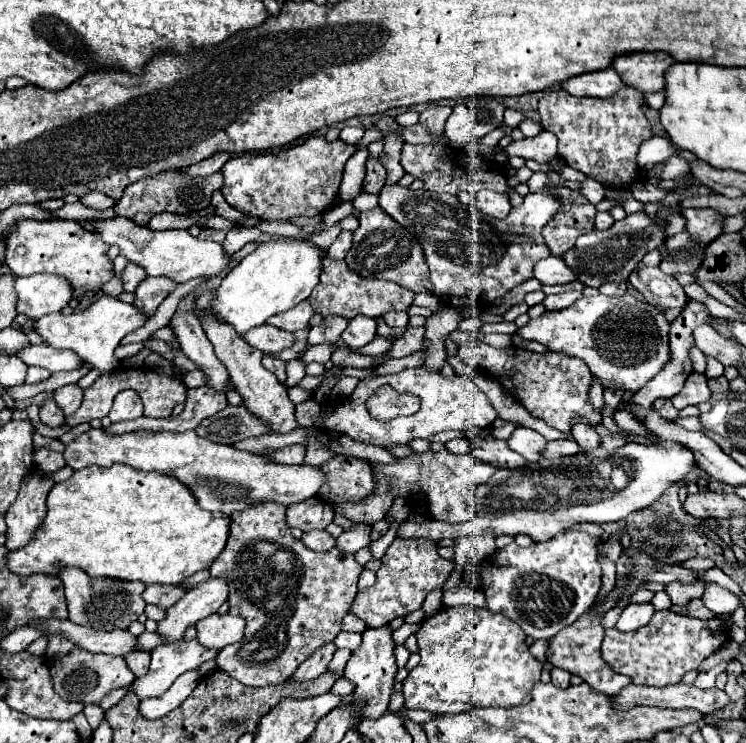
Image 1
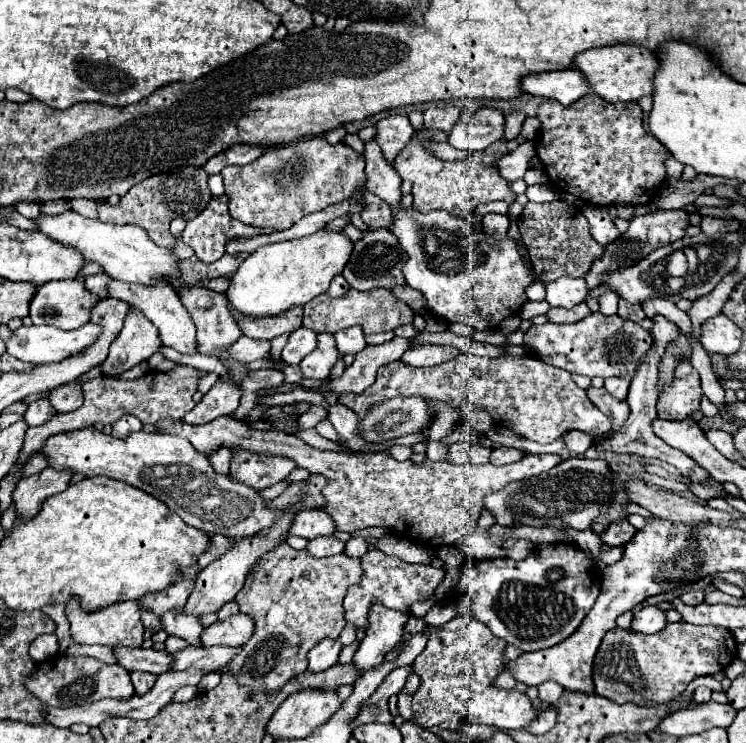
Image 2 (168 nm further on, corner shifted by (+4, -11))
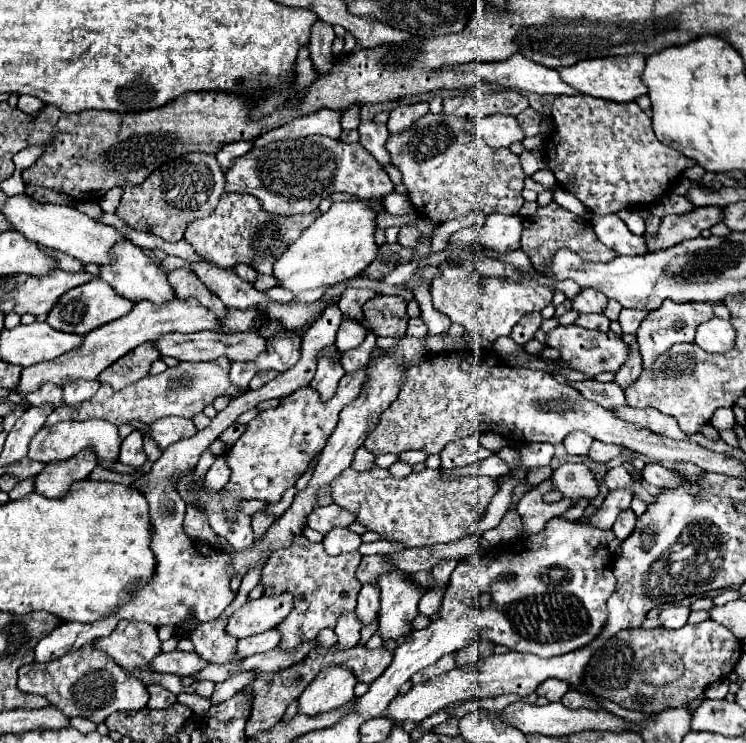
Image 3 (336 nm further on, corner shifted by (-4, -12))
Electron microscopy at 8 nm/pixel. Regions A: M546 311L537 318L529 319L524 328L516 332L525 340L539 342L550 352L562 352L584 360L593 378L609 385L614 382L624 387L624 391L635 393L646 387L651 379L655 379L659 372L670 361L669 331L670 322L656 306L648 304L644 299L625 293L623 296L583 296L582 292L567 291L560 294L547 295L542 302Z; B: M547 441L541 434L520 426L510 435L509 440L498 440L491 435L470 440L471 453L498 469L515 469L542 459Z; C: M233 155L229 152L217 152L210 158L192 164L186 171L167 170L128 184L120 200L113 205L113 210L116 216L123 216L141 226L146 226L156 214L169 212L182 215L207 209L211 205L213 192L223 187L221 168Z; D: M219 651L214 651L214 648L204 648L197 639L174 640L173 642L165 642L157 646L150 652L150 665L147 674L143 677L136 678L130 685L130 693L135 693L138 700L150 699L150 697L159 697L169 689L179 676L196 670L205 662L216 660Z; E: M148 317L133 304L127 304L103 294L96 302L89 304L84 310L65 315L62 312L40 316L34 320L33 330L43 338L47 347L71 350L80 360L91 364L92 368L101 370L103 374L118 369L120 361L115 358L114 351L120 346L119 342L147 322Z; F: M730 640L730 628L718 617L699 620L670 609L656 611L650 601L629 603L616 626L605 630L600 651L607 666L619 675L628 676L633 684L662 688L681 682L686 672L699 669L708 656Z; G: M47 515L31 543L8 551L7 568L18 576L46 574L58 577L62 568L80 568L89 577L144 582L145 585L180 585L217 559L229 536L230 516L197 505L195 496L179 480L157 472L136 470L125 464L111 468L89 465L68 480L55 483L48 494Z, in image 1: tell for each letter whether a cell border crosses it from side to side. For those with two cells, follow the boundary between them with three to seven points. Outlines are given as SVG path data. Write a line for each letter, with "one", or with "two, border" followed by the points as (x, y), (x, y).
A: two, border (582, 296), (563, 309), (546, 311)
B: two, border (506, 440), (506, 444), (510, 449), (517, 451), (528, 461)
C: two, border (186, 171), (187, 174), (192, 176), (205, 176), (213, 171), (220, 171)
D: one
E: one
F: two, border (656, 611), (645, 625), (632, 631), (620, 631), (614, 627)
G: one

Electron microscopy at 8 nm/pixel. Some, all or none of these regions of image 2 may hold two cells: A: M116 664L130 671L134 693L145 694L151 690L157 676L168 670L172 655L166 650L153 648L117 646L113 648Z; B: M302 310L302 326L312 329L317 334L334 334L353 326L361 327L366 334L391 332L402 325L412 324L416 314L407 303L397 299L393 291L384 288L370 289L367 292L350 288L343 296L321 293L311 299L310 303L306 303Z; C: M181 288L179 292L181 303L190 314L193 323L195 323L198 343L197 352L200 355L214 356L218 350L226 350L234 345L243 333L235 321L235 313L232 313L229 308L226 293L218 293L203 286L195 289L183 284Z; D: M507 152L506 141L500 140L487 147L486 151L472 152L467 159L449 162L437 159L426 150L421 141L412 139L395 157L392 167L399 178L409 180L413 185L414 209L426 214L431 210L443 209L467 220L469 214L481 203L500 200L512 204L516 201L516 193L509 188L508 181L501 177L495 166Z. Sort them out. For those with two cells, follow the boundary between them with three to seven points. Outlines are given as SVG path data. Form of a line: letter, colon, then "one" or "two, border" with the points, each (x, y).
A: two, border (130, 672), (136, 669), (151, 672), (156, 676)
B: one
C: one
D: one

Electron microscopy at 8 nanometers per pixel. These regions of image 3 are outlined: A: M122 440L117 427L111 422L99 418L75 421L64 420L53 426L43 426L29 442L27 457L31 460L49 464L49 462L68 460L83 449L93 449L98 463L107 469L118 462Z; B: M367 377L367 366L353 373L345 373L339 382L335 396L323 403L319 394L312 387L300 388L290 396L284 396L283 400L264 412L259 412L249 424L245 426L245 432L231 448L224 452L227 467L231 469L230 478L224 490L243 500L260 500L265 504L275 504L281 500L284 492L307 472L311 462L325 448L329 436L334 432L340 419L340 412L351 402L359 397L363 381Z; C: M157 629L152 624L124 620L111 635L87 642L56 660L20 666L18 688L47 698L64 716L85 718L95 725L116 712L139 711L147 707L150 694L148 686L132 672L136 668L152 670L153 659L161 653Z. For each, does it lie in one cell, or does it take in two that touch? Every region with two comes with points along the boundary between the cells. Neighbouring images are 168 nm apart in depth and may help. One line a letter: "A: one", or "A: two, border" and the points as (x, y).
A: one
B: one
C: two, border (94, 641), (93, 644), (95, 646), (105, 651), (121, 667), (131, 673)

